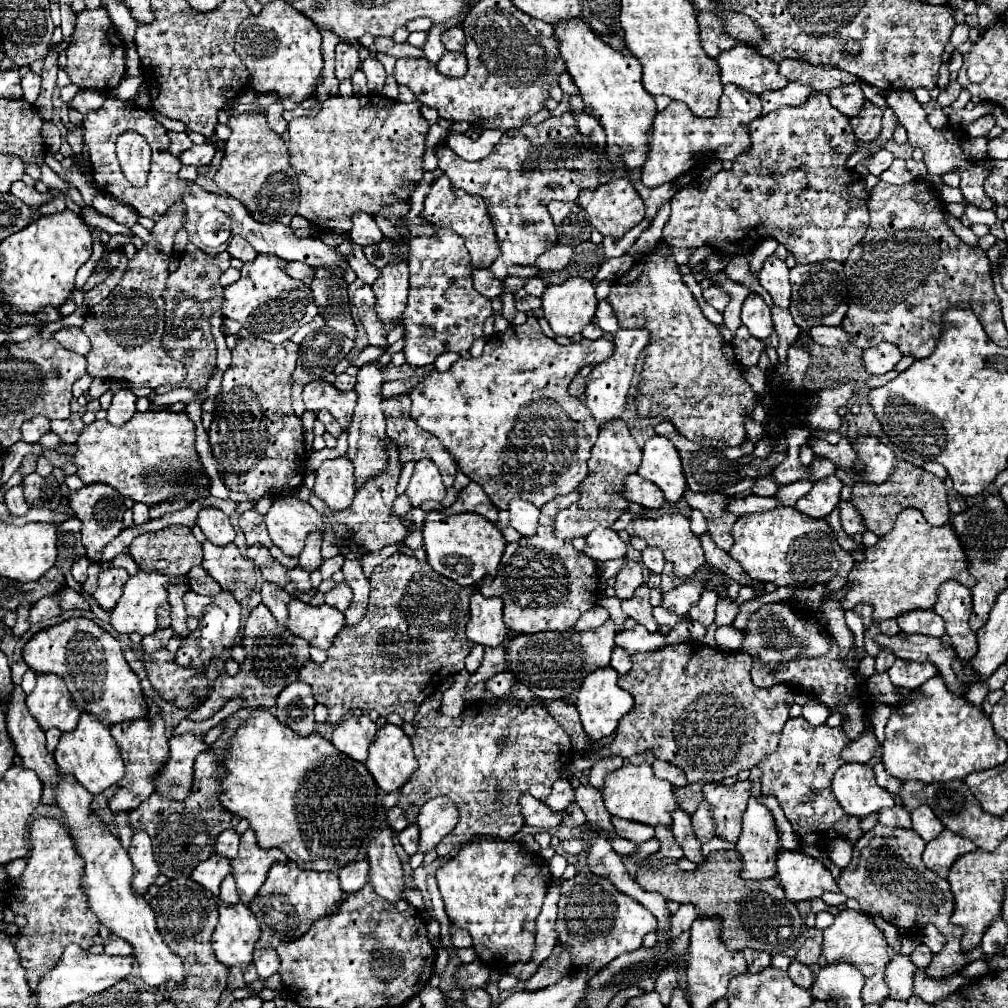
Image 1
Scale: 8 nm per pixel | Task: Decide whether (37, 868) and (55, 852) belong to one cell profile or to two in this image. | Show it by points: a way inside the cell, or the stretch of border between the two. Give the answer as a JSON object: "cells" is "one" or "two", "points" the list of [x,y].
{"cells":"one","points":[[45,859]]}

